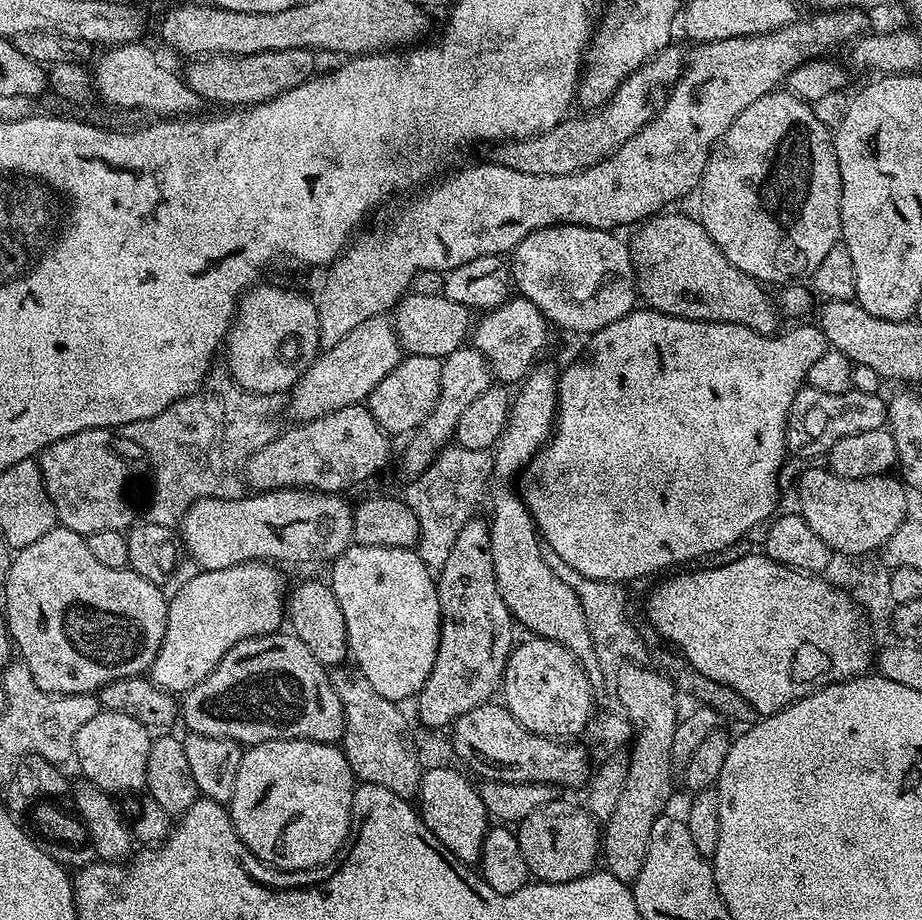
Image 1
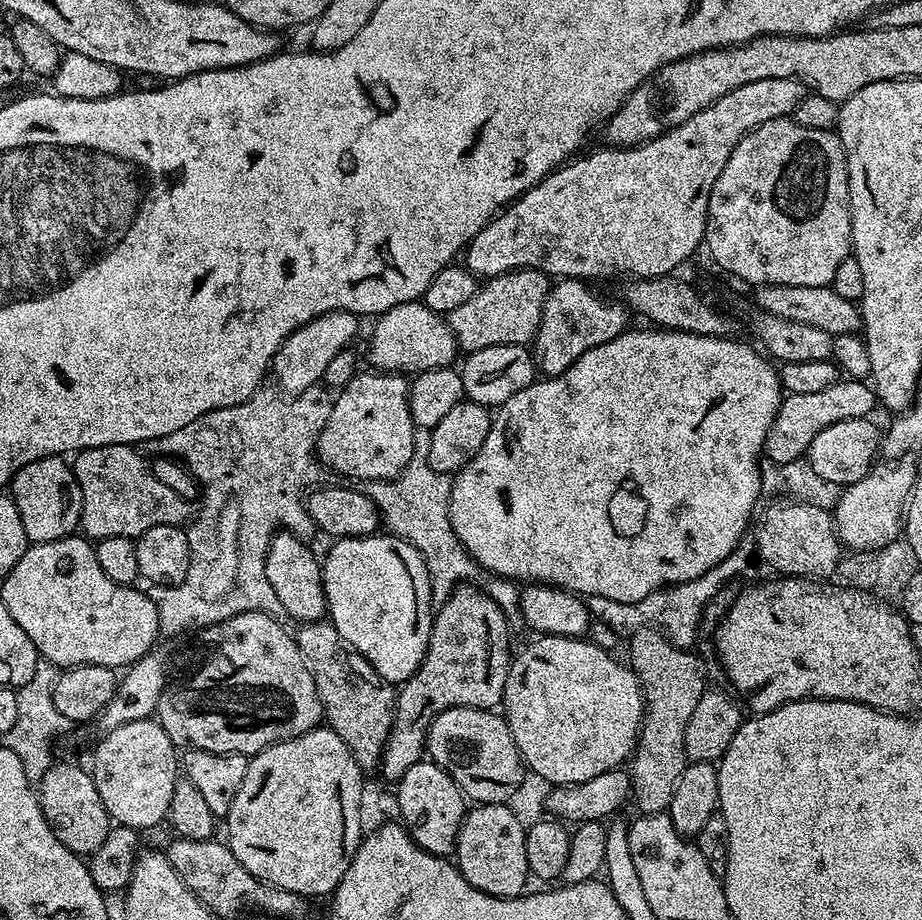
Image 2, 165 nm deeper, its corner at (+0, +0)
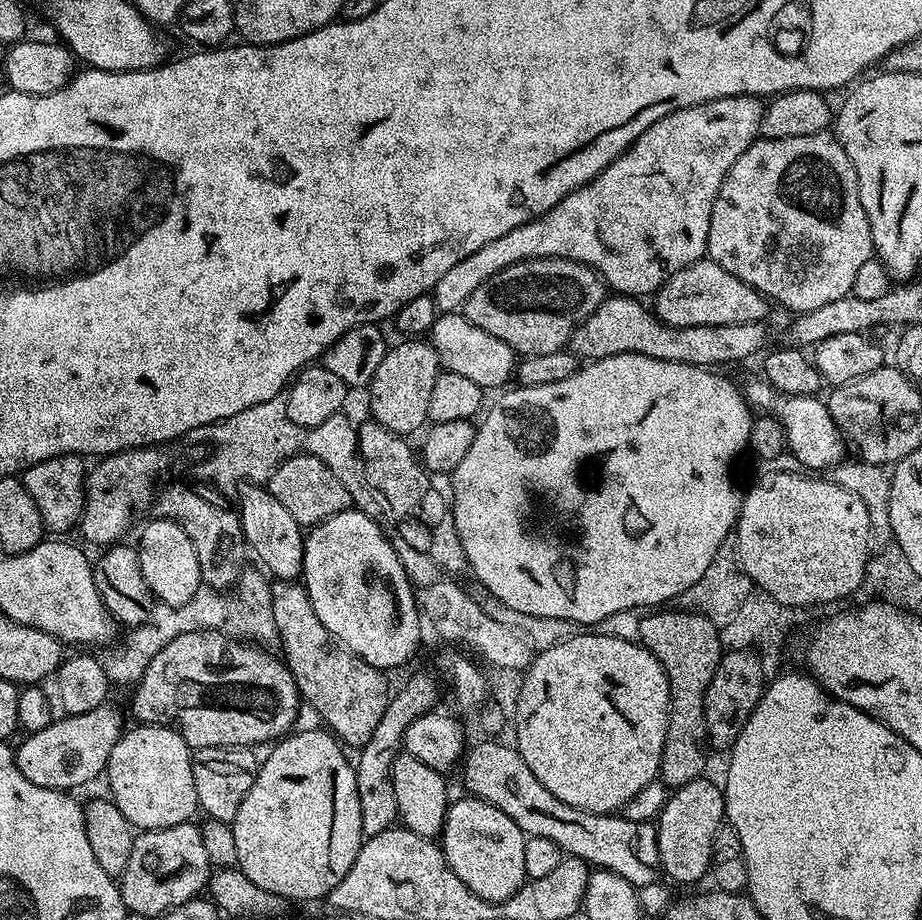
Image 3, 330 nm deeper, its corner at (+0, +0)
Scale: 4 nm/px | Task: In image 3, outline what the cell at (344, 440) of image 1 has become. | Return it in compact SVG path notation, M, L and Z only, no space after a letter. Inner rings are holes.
M404 338L399 342L401 344L393 343L389 347L378 370L374 370L372 383L366 389L367 395L372 395L370 416L373 421L392 432L419 433L429 423L430 390L434 386L434 378L442 371L442 365L440 356L432 349L427 339Z

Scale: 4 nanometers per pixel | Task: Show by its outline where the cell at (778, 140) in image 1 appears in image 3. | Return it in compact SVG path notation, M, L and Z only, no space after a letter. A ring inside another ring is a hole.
M831 131L818 134L806 134L806 138L778 138L766 140L757 138L752 141L745 152L730 166L728 176L722 182L718 190L718 198L714 202L714 210L710 214L710 234L708 235L707 259L714 261L722 270L730 270L734 278L746 282L754 290L758 290L769 301L785 304L789 313L799 314L818 310L818 306L826 306L826 302L834 302L838 298L849 295L854 286L854 278L858 275L858 269L873 259L874 249L872 235L870 234L870 218L866 218L866 210L862 210L862 198L858 194L858 174L846 154L846 150L840 145L839 140Z

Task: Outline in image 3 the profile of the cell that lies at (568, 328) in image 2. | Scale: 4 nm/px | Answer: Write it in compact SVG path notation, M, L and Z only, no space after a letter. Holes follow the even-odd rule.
M612 294L602 301L594 314L590 314L590 318L586 318L586 322L576 327L570 351L584 362L633 352L646 354L646 358L662 358L666 362L711 369L720 366L716 364L736 364L751 356L759 357L769 347L768 326L764 322L734 322L730 326L670 326L663 324L655 311L649 305L647 308L637 297Z

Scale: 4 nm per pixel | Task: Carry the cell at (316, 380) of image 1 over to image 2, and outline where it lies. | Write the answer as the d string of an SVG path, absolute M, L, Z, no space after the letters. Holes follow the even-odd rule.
M422 302L403 304L375 317L376 329L368 344L368 360L373 369L397 374L419 374L431 368L447 368L453 363L458 345L447 319Z

